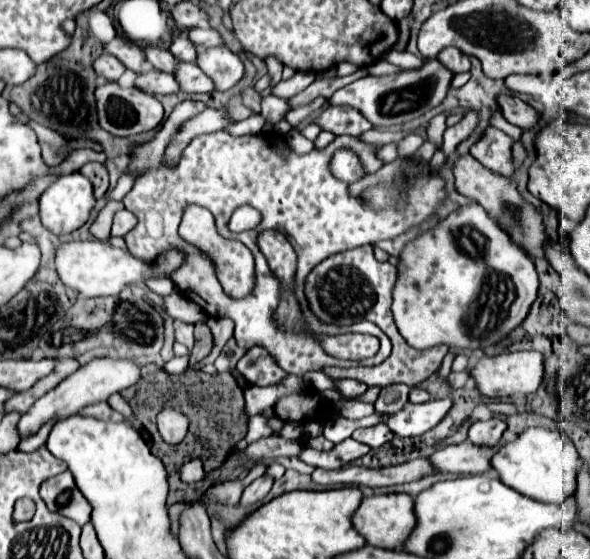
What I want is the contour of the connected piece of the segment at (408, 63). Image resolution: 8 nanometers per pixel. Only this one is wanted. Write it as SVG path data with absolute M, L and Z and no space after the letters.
M393 48L384 54L383 59L396 66L404 67L404 69L418 69L420 65L424 65L424 59L408 53L408 51L399 52Z

